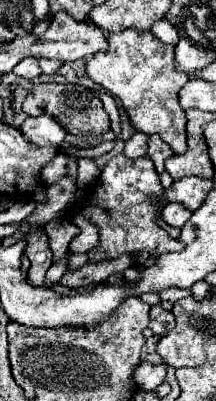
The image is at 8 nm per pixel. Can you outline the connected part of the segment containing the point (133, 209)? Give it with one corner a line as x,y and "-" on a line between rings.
118,154
114,160
110,160
88,192
88,204
76,210
78,214
88,218
100,234
100,244
86,252
88,262
114,260
122,254
134,254
142,250
152,256
184,250
184,242
170,238
168,232
158,226
162,206
167,204
163,196
164,188
148,156
130,160
124,154

